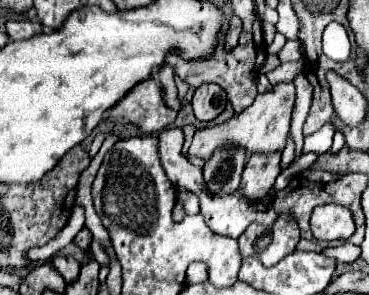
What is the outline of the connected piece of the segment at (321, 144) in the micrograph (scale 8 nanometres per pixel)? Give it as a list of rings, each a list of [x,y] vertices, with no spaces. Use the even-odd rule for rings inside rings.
[[[324,124],[318,132],[310,134],[308,138],[304,138],[304,146],[302,146],[302,154],[306,152],[314,152],[314,154],[324,154],[332,148],[332,136],[334,136],[334,124]]]

